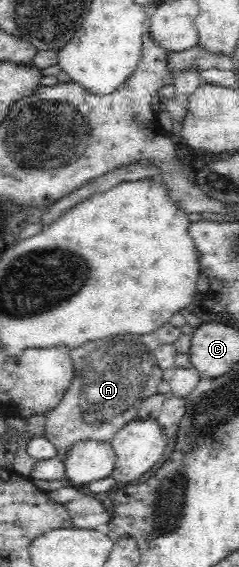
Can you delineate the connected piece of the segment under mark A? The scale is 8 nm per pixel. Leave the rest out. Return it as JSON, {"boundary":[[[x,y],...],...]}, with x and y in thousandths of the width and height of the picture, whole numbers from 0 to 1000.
{"boundary":[[[715,568],[690,570],[607,591],[510,589],[423,596],[389,603],[356,605],[339,612],[293,619],[310,642],[314,667],[297,672],[280,695],[264,697],[247,714],[197,730],[197,748],[180,767],[238,788],[238,806],[268,813],[280,795],[314,780],[385,774],[427,780],[460,780],[490,760],[527,753],[540,746],[586,741],[582,721],[619,700],[661,693],[657,683],[678,674],[682,656],[653,637],[653,619],[674,608],[724,607],[757,589],[757,582]]]}

